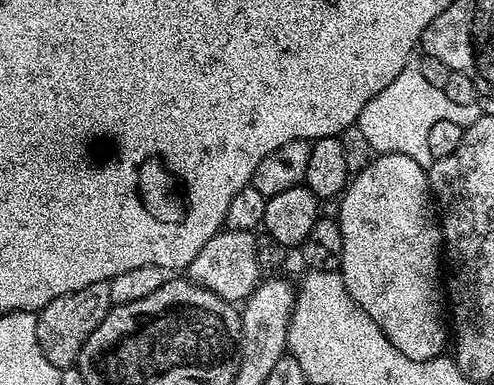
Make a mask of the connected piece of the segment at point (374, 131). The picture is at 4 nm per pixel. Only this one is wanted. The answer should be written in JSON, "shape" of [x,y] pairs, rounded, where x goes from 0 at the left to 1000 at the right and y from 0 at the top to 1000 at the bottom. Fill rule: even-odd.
{"shape":[[[836,156],[822,166],[822,177],[814,177],[798,218],[773,229],[773,239],[765,239],[765,249],[757,249],[757,260],[733,281],[725,325],[733,332],[733,353],[741,353],[741,374],[749,374],[761,400],[830,405],[830,416],[864,436],[879,418],[866,392],[870,332],[879,332],[887,312],[911,312],[943,332],[964,314],[964,283],[962,273],[919,270],[919,260],[909,260],[897,234],[866,216],[862,197],[854,197],[848,158]]]}

